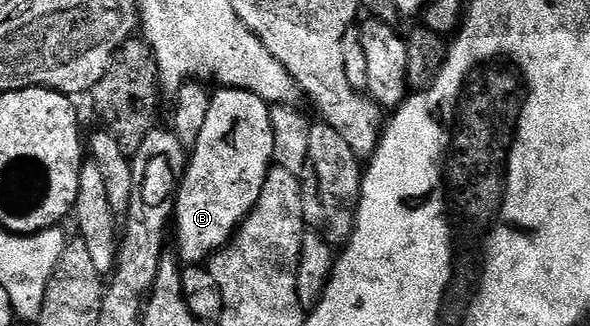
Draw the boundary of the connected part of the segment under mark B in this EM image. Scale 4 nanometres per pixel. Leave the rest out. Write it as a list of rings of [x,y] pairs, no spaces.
[[[215,89],[210,99],[208,117],[200,132],[200,140],[196,140],[189,155],[186,173],[182,175],[174,203],[172,226],[173,229],[178,229],[176,254],[186,266],[205,263],[229,246],[230,239],[237,234],[244,219],[260,200],[260,192],[273,161],[272,120],[270,106],[266,101],[247,90]]]

